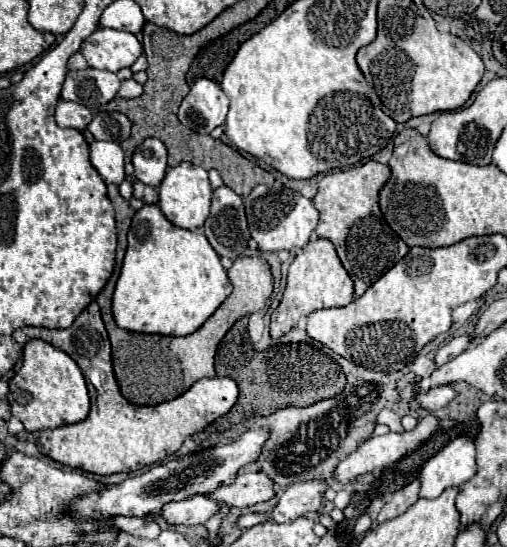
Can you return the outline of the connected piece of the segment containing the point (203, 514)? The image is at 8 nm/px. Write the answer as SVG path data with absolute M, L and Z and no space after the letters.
M192 496L190 500L182 502L168 502L162 508L162 518L170 526L196 526L204 524L212 514L216 514L218 502L206 498L206 496Z

